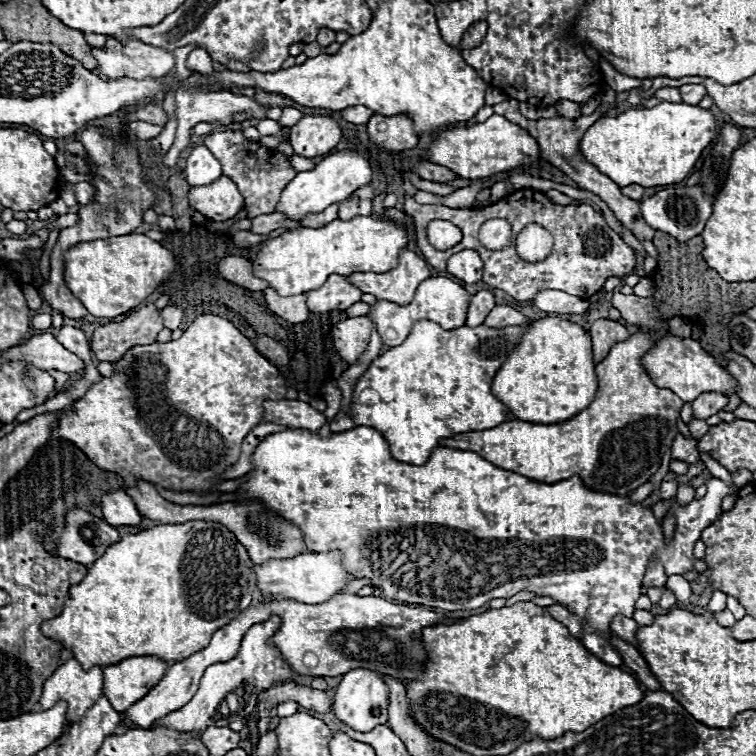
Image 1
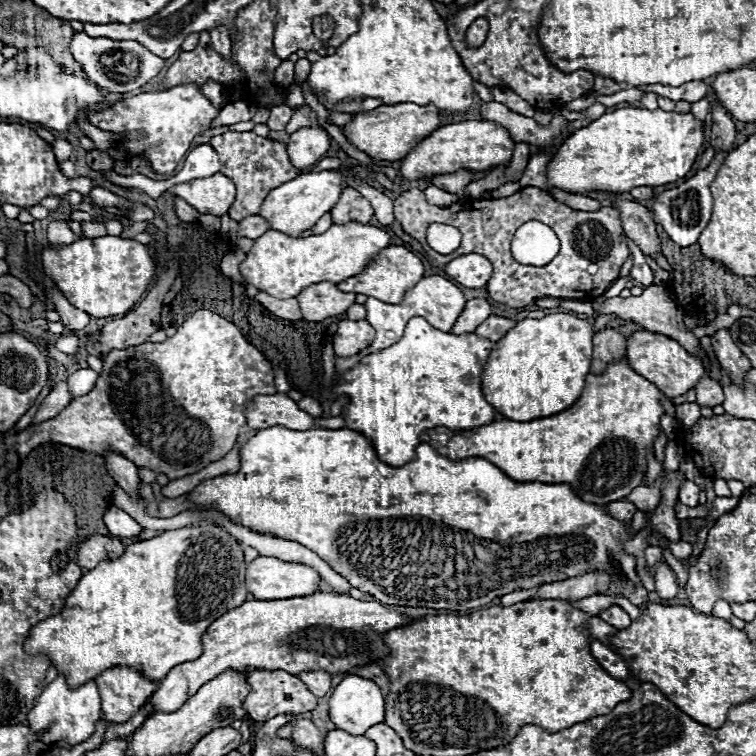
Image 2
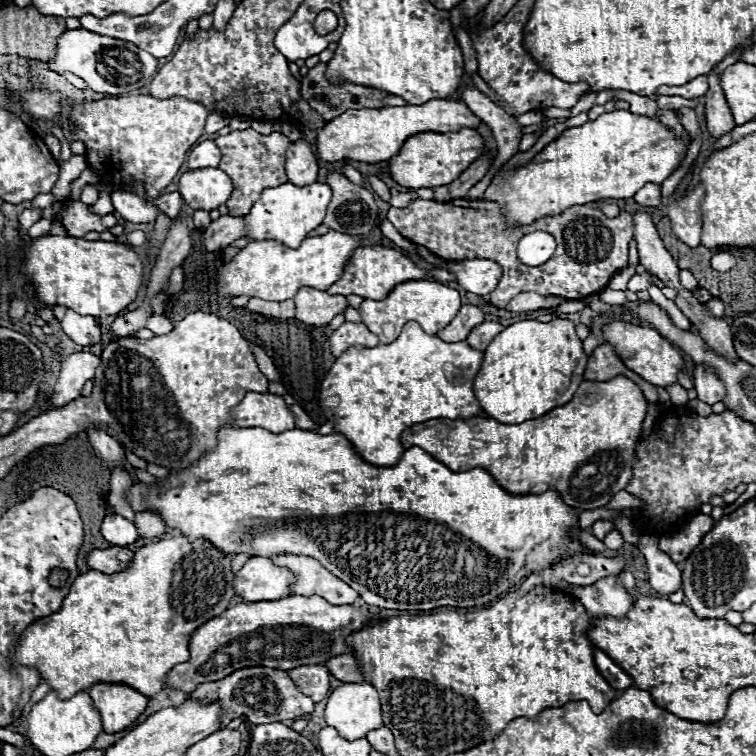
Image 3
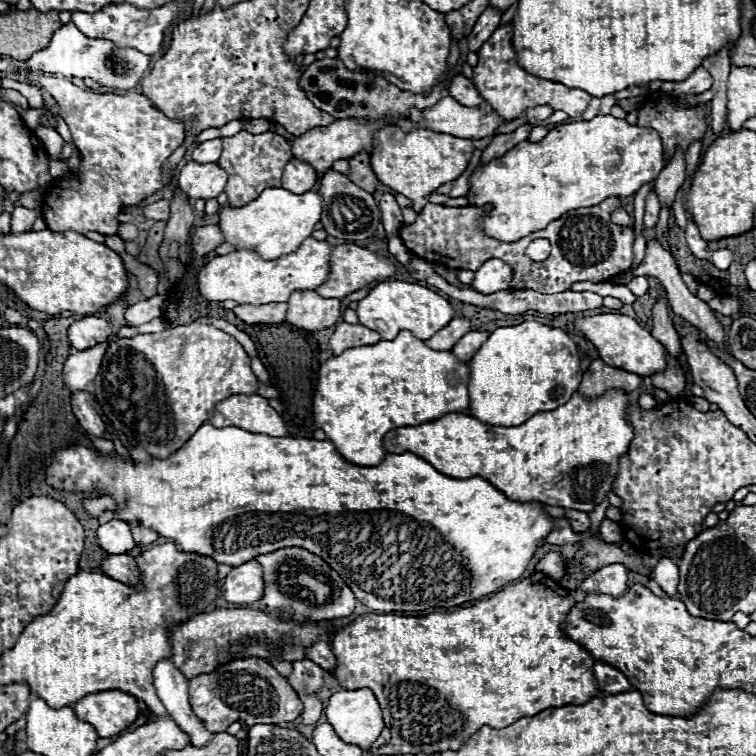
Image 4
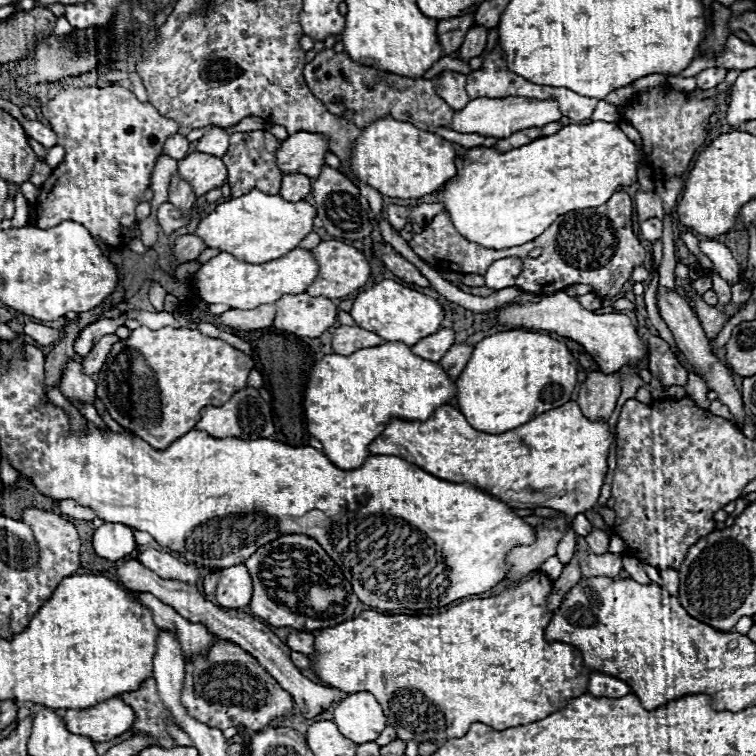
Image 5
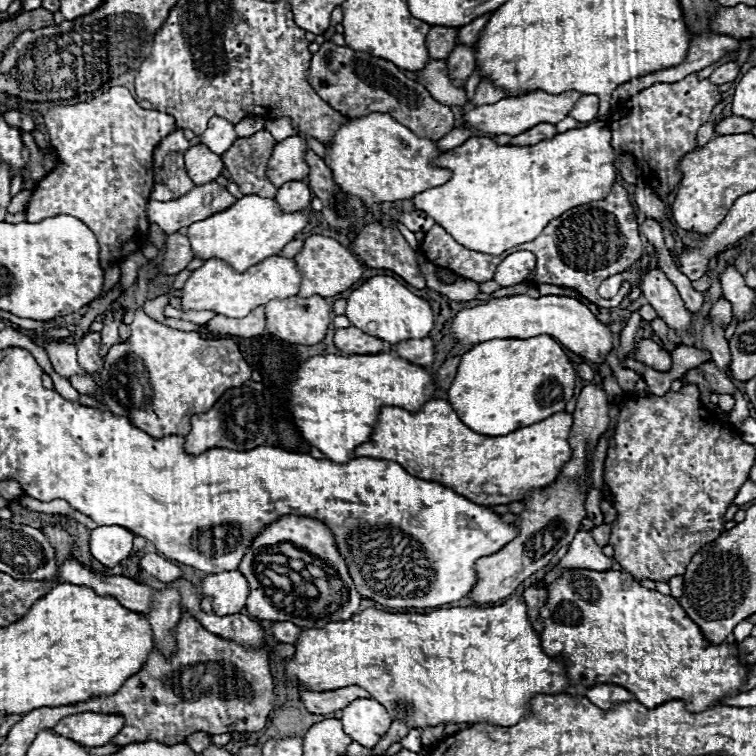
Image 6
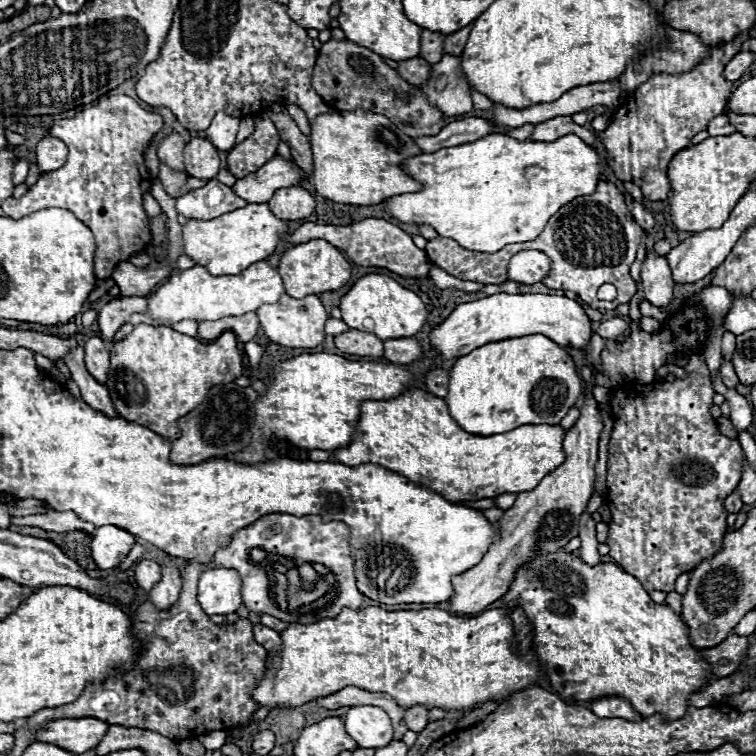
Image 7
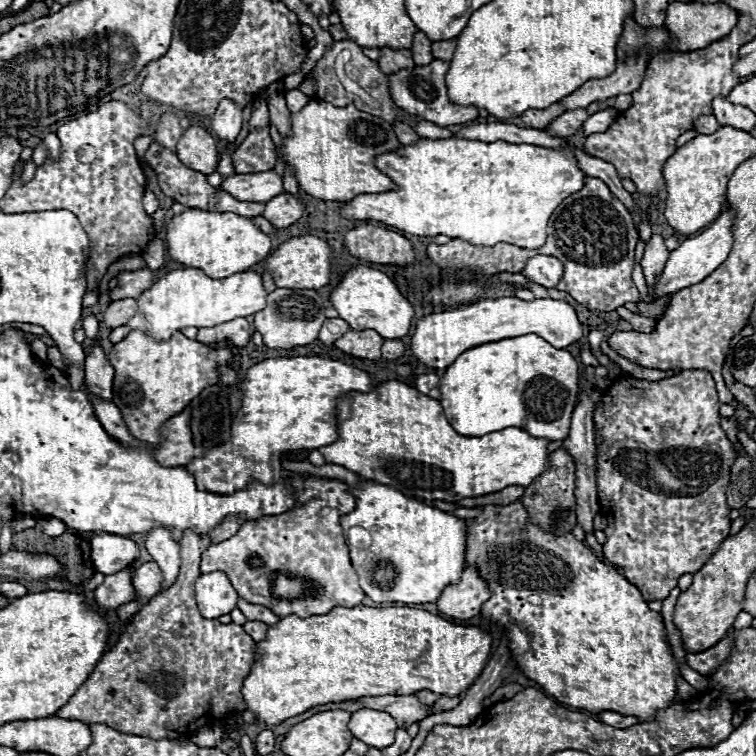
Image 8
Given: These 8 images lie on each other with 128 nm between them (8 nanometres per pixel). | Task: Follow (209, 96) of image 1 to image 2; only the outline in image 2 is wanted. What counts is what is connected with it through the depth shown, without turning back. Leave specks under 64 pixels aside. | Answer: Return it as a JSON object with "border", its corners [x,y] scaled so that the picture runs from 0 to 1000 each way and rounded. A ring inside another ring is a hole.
{"border":[[[238,111],[217,122],[193,122],[159,135],[151,135],[146,143],[116,148],[116,161],[143,172],[143,175],[172,175],[190,172],[190,183],[185,185],[159,185],[159,190],[169,193],[175,206],[190,206],[204,228],[225,230],[235,220],[235,214],[249,201],[254,185],[272,172],[272,167],[288,153],[291,143],[283,140],[265,119],[262,111]]]}

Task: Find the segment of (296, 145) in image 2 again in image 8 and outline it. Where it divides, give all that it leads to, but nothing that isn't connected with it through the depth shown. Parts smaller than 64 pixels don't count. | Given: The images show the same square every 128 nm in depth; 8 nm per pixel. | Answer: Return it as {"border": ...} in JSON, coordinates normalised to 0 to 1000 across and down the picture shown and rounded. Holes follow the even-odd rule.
{"border":[[[368,257],[360,265],[352,267],[349,275],[349,288],[357,291],[357,296],[368,304],[381,302],[384,296],[389,296],[392,291],[397,291],[397,286],[402,283],[402,267],[397,259],[392,257]]]}

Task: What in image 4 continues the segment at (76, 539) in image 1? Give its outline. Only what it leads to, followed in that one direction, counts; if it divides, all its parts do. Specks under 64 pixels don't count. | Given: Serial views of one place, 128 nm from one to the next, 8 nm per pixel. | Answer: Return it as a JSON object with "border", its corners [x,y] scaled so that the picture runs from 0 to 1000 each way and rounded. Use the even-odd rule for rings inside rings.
{"border":[[[146,733],[146,738],[135,741],[135,757],[146,765],[153,765],[169,775],[180,775],[183,767],[185,767],[185,757],[183,757],[183,749],[180,749],[180,741],[169,733]]]}

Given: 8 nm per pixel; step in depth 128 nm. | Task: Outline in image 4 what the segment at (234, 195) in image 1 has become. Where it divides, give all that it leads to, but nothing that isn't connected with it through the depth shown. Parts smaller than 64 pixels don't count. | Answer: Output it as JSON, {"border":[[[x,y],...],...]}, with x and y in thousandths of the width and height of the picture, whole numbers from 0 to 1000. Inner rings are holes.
{"border":[[[249,214],[238,225],[238,251],[257,265],[288,262],[302,241],[302,230],[288,217]]]}

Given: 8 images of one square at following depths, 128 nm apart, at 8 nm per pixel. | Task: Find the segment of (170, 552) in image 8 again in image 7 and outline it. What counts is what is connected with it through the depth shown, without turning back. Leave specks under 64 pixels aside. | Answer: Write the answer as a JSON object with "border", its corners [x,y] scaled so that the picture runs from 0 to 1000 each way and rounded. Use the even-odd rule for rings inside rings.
{"border":[[[225,735],[217,738],[214,746],[214,767],[196,783],[196,794],[201,796],[201,802],[206,807],[225,807],[235,791],[238,791],[238,780],[241,780],[241,765],[235,751],[225,743]]]}

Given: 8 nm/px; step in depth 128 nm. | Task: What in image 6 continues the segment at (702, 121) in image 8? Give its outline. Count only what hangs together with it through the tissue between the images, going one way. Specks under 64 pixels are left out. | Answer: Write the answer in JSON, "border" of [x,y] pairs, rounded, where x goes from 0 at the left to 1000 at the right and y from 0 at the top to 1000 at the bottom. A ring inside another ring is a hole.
{"border":[[[966,153],[966,156],[952,159],[944,172],[950,177],[987,177],[995,172],[995,159],[987,159],[979,153]]]}

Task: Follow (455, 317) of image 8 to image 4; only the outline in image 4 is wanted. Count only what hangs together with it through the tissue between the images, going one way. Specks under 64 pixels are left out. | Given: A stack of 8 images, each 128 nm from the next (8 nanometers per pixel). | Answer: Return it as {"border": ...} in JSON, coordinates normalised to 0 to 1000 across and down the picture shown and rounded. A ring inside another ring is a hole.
{"border":[[[823,415],[775,418],[775,421],[762,423],[762,434],[767,434],[786,452],[796,476],[807,484],[823,487],[823,489],[844,495],[844,497],[862,497],[868,492],[881,489],[878,458],[857,437],[852,437],[841,423],[836,423],[833,418],[823,418]]]}

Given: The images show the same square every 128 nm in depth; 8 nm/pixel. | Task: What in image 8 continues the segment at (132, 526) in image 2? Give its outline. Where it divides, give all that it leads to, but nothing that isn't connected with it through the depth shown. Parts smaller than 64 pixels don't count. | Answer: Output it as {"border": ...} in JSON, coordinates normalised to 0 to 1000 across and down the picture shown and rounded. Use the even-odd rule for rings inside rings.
{"border":[[[127,706],[119,717],[119,738],[124,746],[124,754],[143,762],[153,759],[161,751],[172,749],[177,738],[185,733],[185,725],[180,717],[164,709],[153,706]]]}

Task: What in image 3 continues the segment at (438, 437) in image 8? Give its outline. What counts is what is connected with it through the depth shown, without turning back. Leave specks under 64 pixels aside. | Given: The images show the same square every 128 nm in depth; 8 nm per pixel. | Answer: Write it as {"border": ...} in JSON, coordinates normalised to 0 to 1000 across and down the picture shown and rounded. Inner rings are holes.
{"border":[[[815,497],[804,505],[772,503],[751,534],[738,537],[709,556],[664,561],[653,553],[582,553],[534,569],[532,587],[534,593],[561,593],[601,624],[638,616],[677,653],[717,653],[722,648],[735,648],[751,669],[786,675],[802,669],[810,656],[825,648],[836,635],[841,590],[854,542],[857,529],[847,511],[828,497]],[[579,561],[595,566],[593,579],[577,579]]]}

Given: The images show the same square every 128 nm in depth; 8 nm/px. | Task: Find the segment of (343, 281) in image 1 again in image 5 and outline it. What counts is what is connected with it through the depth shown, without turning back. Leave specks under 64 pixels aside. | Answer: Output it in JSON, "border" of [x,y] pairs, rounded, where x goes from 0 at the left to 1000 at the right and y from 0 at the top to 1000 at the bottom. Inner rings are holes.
{"border":[[[376,389],[368,399],[362,434],[405,447],[421,447],[447,423],[447,405],[437,394]]]}

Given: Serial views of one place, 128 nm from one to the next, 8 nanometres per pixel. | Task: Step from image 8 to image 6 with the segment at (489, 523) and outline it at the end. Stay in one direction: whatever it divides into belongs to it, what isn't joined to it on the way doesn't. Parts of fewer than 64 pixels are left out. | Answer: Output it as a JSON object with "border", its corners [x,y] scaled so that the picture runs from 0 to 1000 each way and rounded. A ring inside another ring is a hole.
{"border":[[[749,754],[733,772],[722,775],[714,767],[714,775],[725,778],[725,796],[714,807],[720,820],[720,833],[714,839],[717,857],[725,868],[749,870],[757,907],[780,910],[786,905],[817,905],[833,913],[857,939],[886,926],[905,926],[913,942],[939,939],[960,921],[976,921],[981,915],[992,892],[992,878],[981,878],[976,852],[937,849],[892,788],[849,778],[831,757],[815,754]]]}

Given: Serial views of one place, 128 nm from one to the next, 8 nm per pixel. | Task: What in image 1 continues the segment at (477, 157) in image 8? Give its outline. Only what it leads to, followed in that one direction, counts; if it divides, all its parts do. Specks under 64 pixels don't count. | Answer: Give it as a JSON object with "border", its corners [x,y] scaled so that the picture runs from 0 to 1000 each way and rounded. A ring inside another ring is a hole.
{"border":[[[873,135],[862,143],[833,143],[812,156],[794,156],[772,177],[767,196],[770,206],[820,249],[833,243],[881,246],[907,235],[947,177],[950,167],[939,146],[905,135]]]}

